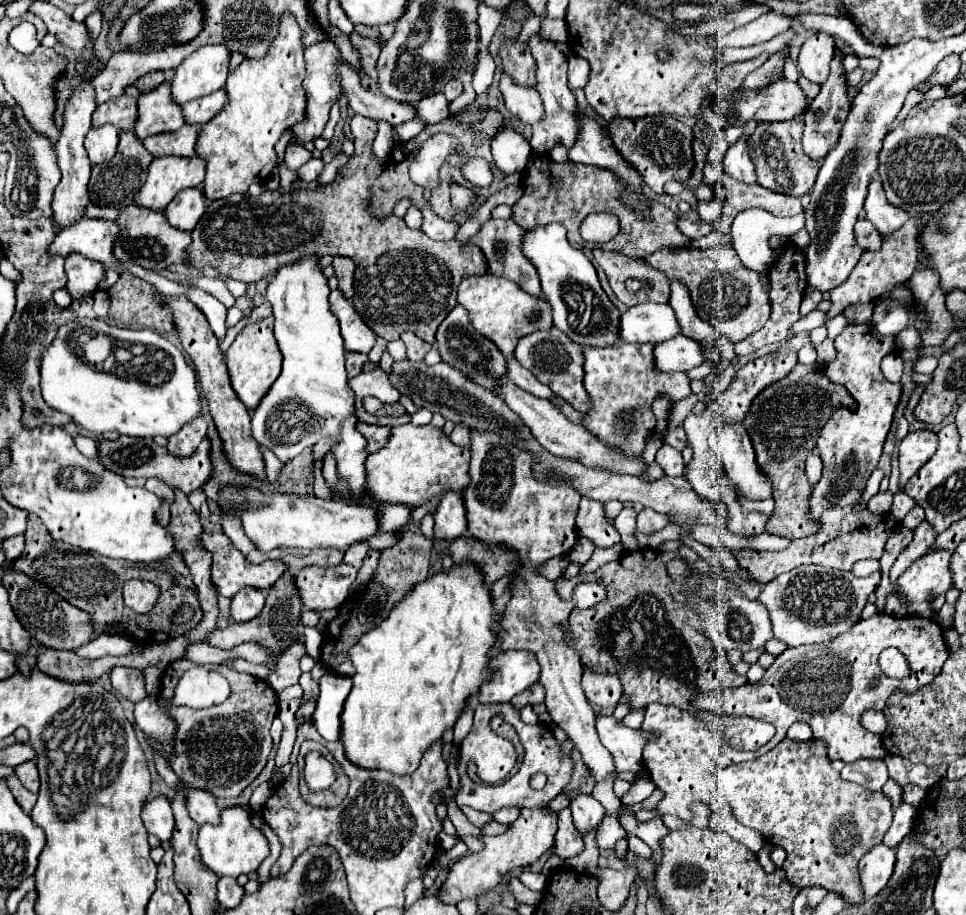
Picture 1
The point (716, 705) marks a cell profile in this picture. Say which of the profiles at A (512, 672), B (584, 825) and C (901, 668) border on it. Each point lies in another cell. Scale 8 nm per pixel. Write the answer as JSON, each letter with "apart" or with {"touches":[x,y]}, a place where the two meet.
{"A":"apart","B":"apart","C":{"touches":[903,657]}}

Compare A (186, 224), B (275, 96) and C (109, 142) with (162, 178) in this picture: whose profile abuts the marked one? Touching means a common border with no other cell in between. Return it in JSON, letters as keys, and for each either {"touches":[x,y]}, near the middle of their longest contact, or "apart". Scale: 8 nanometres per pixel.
{"A":{"touches":[179,192]},"B":{"touches":[204,168]},"C":"apart"}

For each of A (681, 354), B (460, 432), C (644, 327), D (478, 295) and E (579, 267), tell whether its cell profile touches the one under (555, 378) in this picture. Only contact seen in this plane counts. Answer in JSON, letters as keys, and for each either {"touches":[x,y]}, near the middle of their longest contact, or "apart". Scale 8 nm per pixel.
{"A":"apart","B":"apart","C":"apart","D":{"touches":[527,334]},"E":{"touches":[567,336]}}

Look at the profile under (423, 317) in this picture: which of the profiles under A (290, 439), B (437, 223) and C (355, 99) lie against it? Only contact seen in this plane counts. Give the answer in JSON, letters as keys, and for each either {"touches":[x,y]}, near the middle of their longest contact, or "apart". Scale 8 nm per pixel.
{"A":{"touches":[293,263]},"B":{"touches":[434,239]},"C":{"touches":[367,117]}}

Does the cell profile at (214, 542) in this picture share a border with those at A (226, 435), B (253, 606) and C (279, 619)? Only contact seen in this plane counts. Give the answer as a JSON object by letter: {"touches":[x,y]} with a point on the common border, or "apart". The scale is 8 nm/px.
{"A":"apart","B":{"touches":[249,587]},"C":{"touches":[276,580]}}

